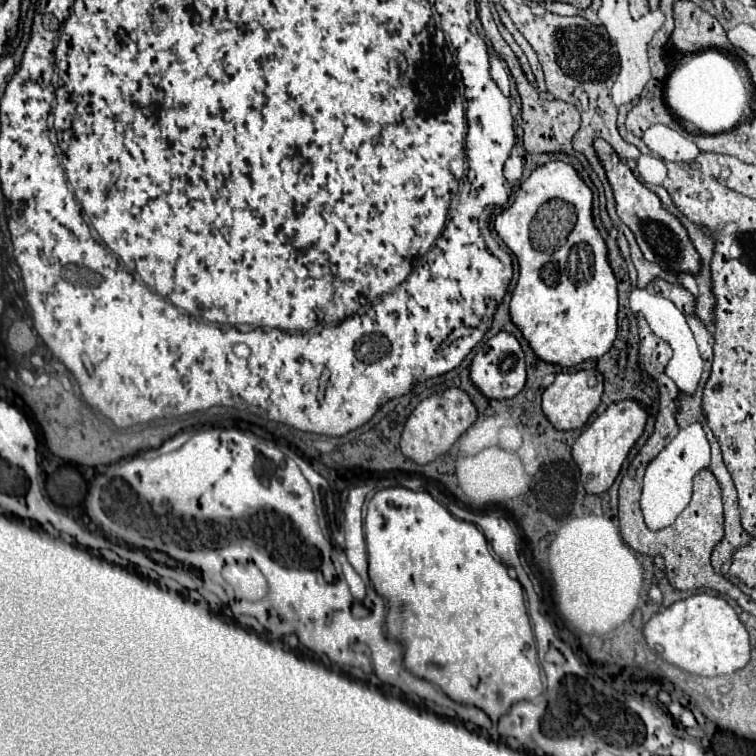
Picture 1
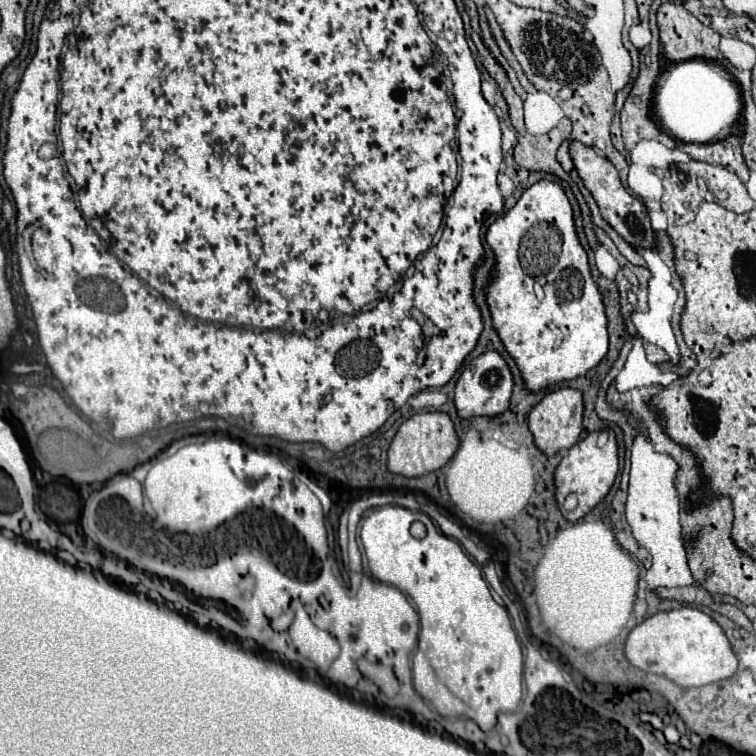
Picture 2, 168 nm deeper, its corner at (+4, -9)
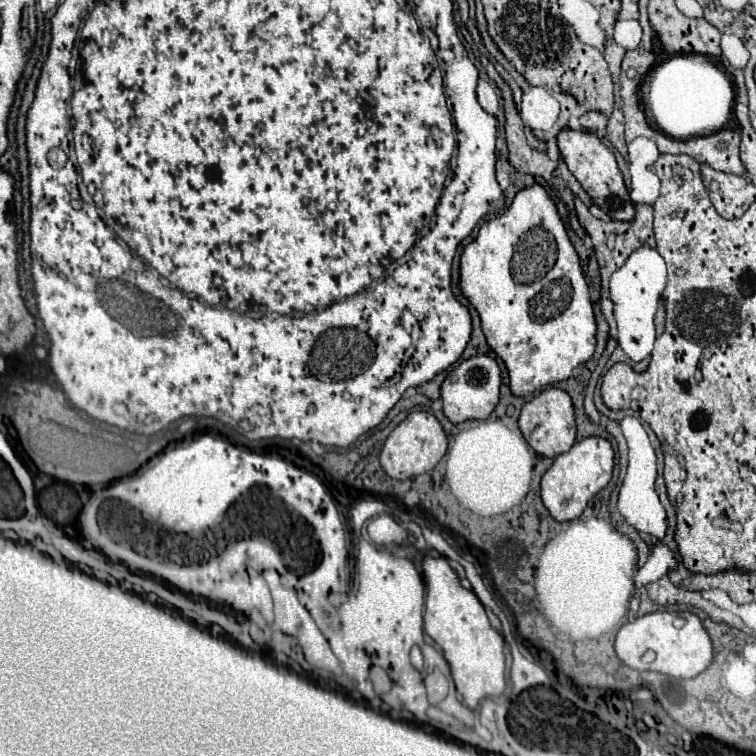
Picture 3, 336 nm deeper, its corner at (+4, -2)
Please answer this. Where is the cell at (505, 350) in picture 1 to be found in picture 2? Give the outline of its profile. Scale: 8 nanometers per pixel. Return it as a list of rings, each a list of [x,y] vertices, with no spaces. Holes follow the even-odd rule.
[[[485,351],[463,369],[457,381],[457,387],[455,387],[457,413],[459,417],[465,417],[465,419],[477,417],[477,415],[483,415],[483,417],[499,415],[509,407],[511,391],[513,391],[513,375],[509,371],[509,365],[497,351]]]

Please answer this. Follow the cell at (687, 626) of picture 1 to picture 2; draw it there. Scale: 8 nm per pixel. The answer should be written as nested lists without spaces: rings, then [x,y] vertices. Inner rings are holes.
[[[681,607],[647,617],[629,633],[625,655],[635,667],[663,675],[681,687],[703,687],[729,679],[737,671],[737,657],[723,627],[695,607]]]

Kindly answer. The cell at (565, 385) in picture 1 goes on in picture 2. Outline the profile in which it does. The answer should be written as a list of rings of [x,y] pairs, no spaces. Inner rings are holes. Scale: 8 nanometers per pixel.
[[[559,387],[551,393],[547,393],[529,413],[529,429],[535,437],[535,445],[547,453],[559,453],[563,449],[573,447],[579,441],[581,435],[581,423],[583,423],[583,409],[585,409],[585,397],[583,391],[573,387]]]

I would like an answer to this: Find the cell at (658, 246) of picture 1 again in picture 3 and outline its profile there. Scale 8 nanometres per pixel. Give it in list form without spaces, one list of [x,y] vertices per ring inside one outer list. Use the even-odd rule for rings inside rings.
[[[563,128],[557,134],[557,148],[561,158],[565,160],[571,174],[577,178],[577,182],[583,186],[583,190],[591,196],[593,204],[597,204],[609,218],[617,220],[633,220],[633,204],[629,198],[629,192],[623,182],[623,174],[617,166],[617,160],[613,152],[595,136],[591,130],[571,130]]]

